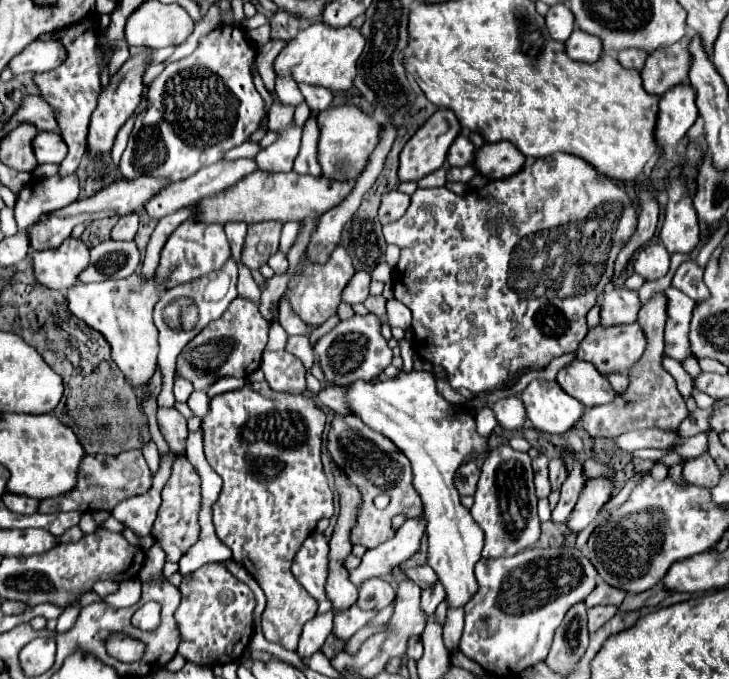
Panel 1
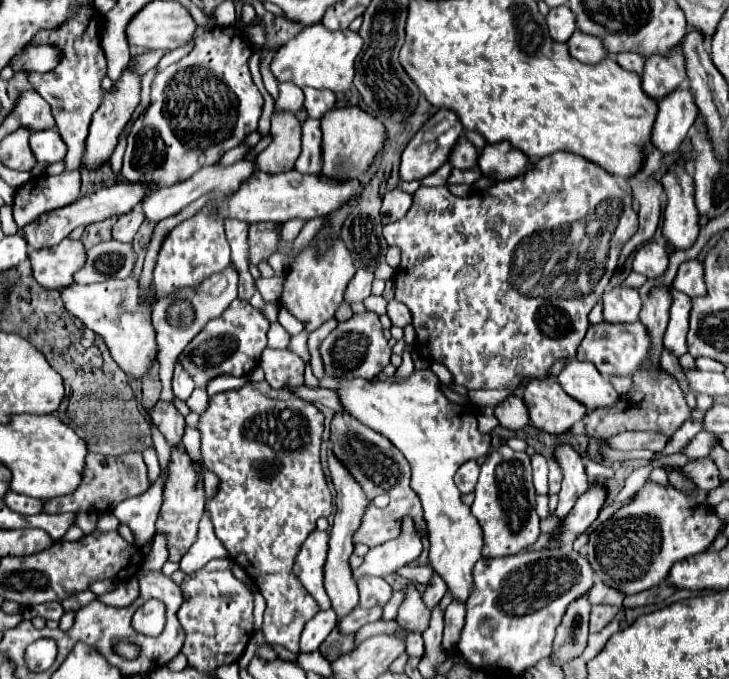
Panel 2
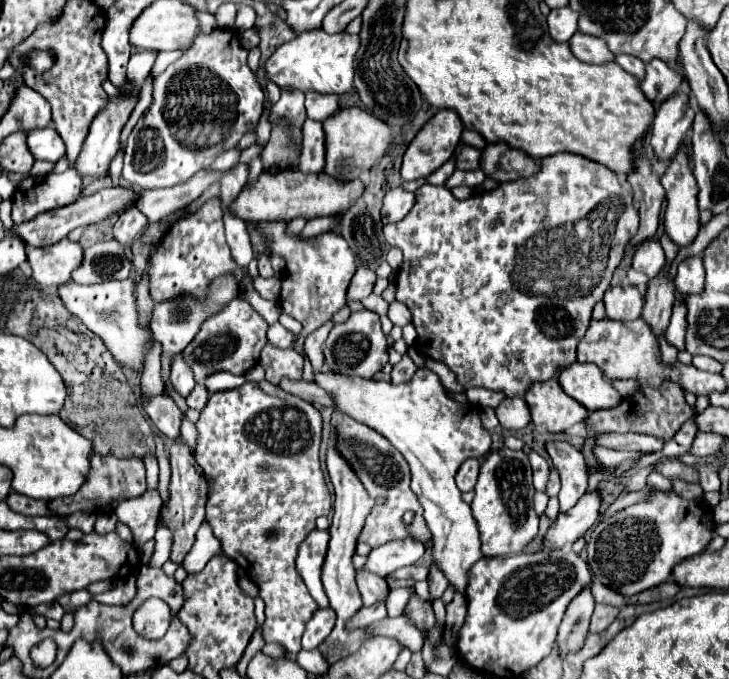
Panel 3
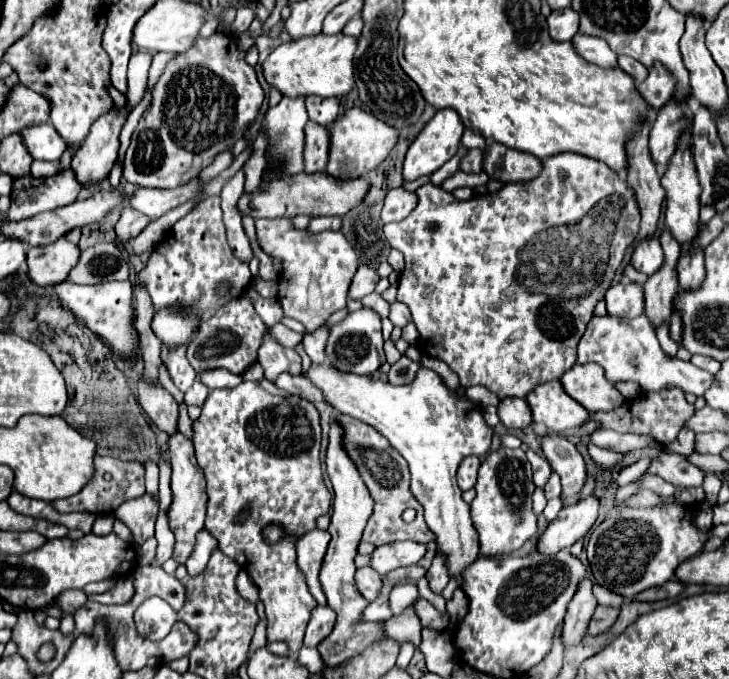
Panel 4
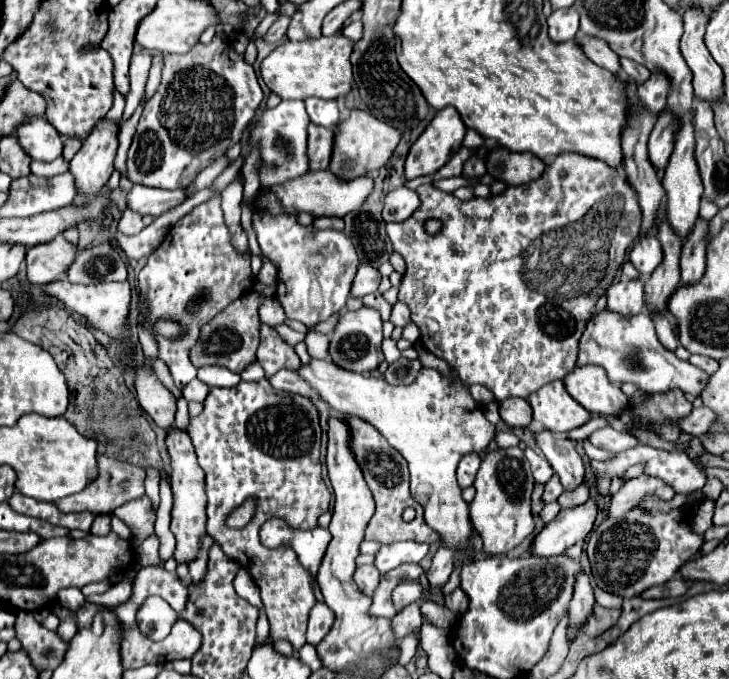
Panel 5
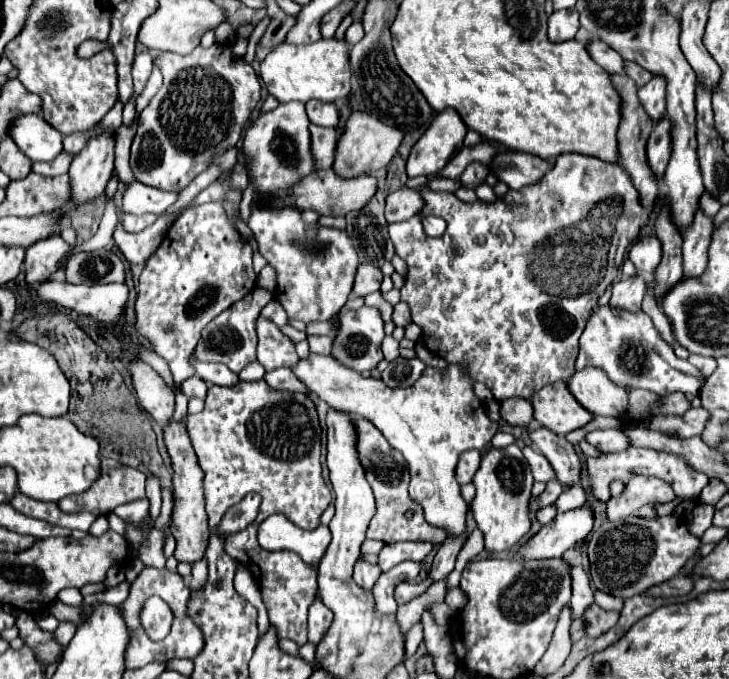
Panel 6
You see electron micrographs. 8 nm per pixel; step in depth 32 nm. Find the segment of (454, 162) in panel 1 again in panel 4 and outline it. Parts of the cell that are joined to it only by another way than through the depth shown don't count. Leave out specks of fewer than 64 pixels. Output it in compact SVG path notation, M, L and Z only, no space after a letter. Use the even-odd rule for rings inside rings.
M466 150L466 156L460 160L460 170L480 172L482 170L482 150Z

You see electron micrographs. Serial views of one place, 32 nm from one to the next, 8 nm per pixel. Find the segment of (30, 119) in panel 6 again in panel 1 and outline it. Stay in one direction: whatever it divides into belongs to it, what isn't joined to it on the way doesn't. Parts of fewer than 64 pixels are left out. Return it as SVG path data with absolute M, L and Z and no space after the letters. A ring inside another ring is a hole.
M38 132L36 140L32 144L34 144L36 160L40 164L42 162L60 164L68 154L68 148L66 148L66 144L58 132Z

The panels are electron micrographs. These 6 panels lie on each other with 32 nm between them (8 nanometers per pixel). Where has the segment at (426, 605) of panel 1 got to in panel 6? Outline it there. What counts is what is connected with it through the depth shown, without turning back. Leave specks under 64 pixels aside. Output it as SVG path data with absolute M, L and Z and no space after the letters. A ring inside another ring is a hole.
M444 540L444 544L438 548L434 562L432 562L432 568L428 572L432 582L440 582L440 580L448 578L448 574L454 570L454 562L456 562L456 556L460 552L462 542L464 540Z

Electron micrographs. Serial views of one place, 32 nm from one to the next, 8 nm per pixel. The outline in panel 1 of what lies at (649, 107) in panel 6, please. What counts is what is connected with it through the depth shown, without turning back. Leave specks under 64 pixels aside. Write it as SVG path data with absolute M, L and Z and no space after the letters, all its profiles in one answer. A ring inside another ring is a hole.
M692 36L680 38L670 48L660 48L650 52L642 68L642 82L646 92L662 96L668 88L688 80L688 70L692 66L692 54L688 50Z

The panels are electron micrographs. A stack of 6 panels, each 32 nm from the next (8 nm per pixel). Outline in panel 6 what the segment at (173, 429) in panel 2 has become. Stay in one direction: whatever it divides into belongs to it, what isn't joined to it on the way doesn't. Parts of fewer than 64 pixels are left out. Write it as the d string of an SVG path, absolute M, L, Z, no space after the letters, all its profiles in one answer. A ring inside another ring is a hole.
M142 360L130 364L134 390L140 406L164 428L172 422L174 392L162 382L162 378Z

